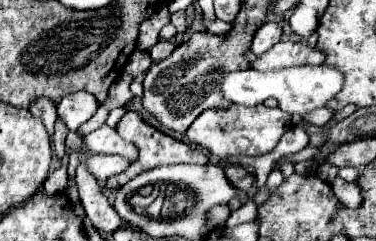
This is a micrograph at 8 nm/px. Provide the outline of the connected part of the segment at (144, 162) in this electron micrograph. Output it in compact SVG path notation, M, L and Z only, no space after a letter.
M126 112L124 114L124 118L118 122L118 126L116 126L116 130L118 130L118 134L122 134L122 138L124 140L128 140L128 142L132 142L132 144L136 144L138 146L138 150L140 150L140 158L126 170L126 172L122 172L122 174L118 174L118 176L112 176L112 178L108 178L108 186L110 188L120 188L122 184L126 184L128 180L132 180L134 176L138 176L138 174L142 174L142 172L146 172L146 170L152 170L152 168L156 168L156 166L162 166L162 164L180 164L180 162L192 162L192 164L206 164L206 162L210 162L208 160L208 156L202 152L202 150L196 150L196 148L192 148L192 146L188 146L188 144L184 144L184 142L180 142L180 140L174 140L172 136L166 136L166 134L162 134L162 132L158 132L156 128L152 128L150 124L146 124L146 122L142 122L140 120L140 116L138 114L134 114L134 112Z

